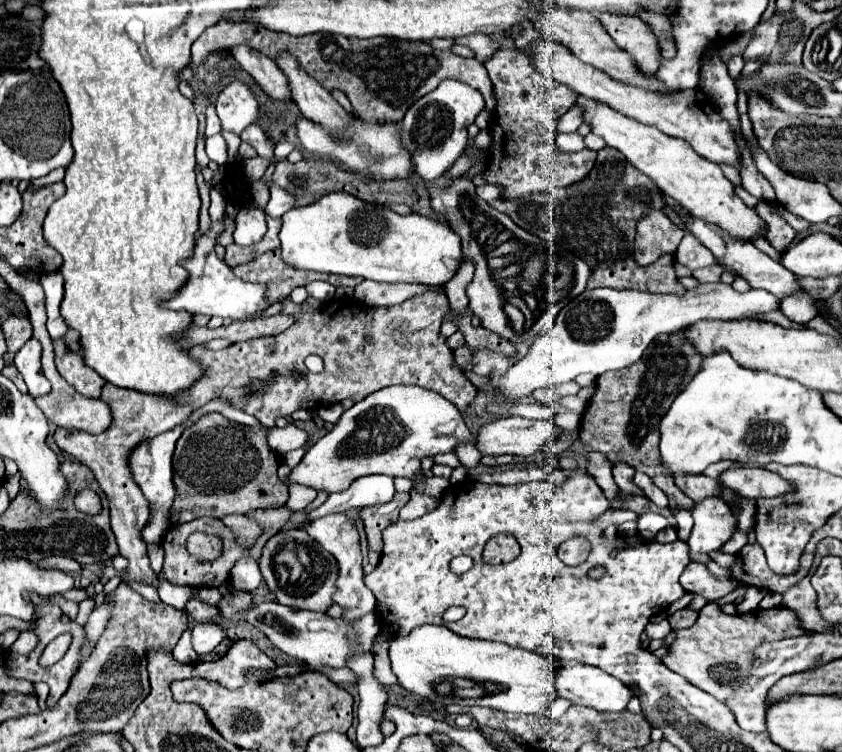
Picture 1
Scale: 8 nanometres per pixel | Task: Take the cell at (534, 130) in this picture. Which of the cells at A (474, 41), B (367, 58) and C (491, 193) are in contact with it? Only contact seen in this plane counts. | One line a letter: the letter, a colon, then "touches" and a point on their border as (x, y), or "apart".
A: touches (492, 53)
B: touches (494, 96)
C: touches (500, 184)

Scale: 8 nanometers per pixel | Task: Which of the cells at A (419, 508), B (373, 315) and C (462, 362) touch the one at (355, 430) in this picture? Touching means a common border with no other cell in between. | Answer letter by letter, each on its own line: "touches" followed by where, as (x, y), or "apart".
A: touches (425, 495)
B: touches (413, 385)
C: apart

